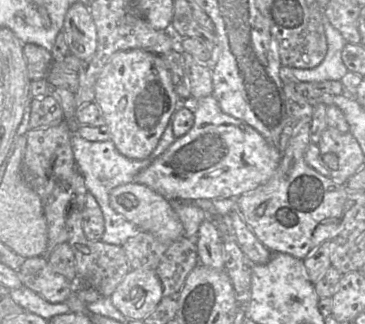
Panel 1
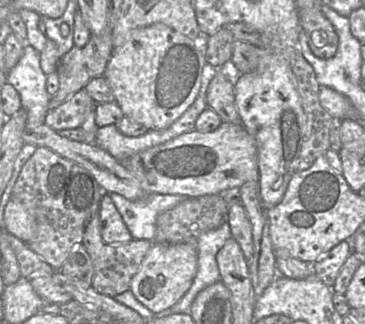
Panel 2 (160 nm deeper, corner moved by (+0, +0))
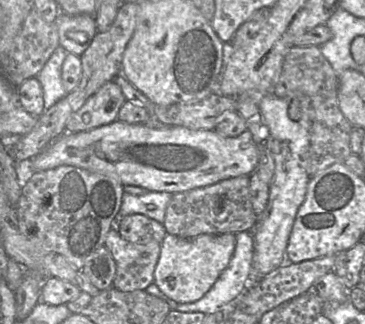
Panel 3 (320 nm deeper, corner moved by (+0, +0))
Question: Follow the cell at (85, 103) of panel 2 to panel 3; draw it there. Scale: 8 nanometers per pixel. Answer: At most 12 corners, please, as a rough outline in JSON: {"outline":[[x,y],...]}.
{"outline":[[115,80],[74,112],[66,132],[117,121],[126,99]]}

